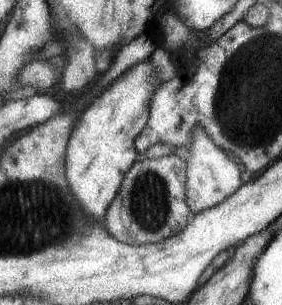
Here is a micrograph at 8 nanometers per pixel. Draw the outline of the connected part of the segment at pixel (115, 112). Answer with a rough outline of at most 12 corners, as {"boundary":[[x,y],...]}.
{"boundary":[[149,58],[88,105],[68,148],[73,194],[106,220],[141,159],[163,82]]}

